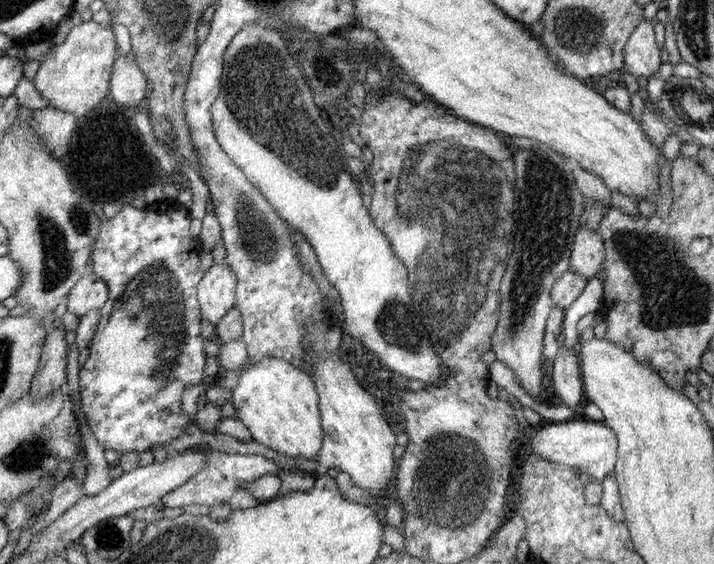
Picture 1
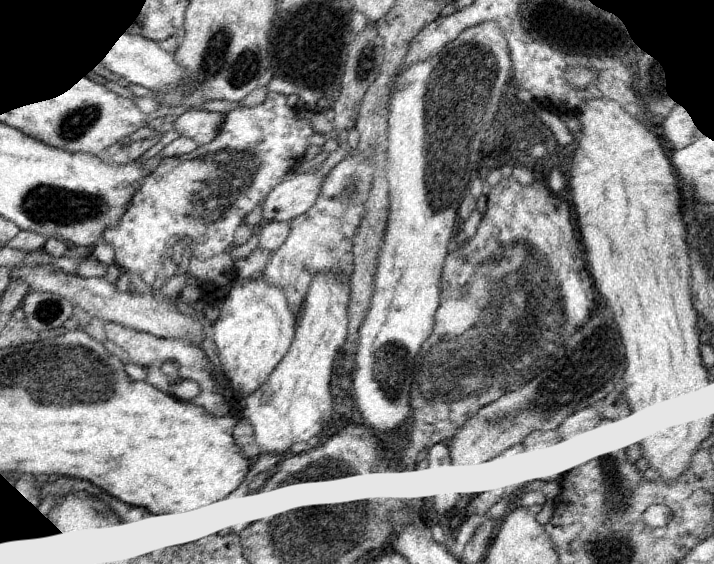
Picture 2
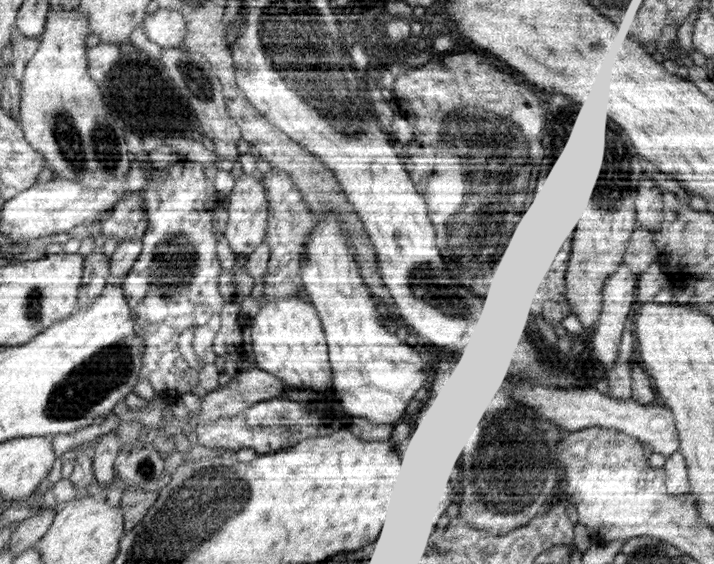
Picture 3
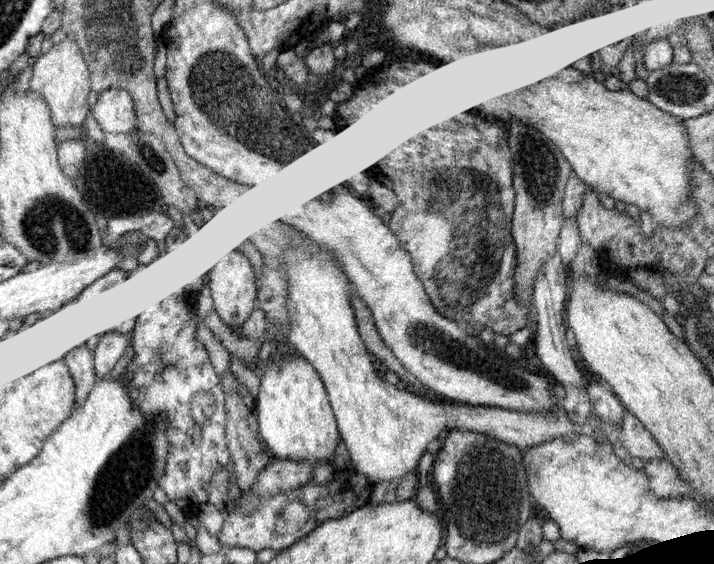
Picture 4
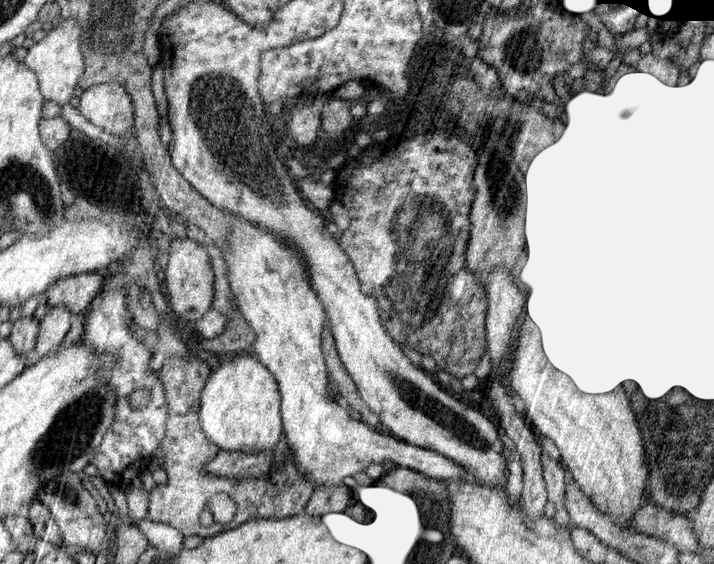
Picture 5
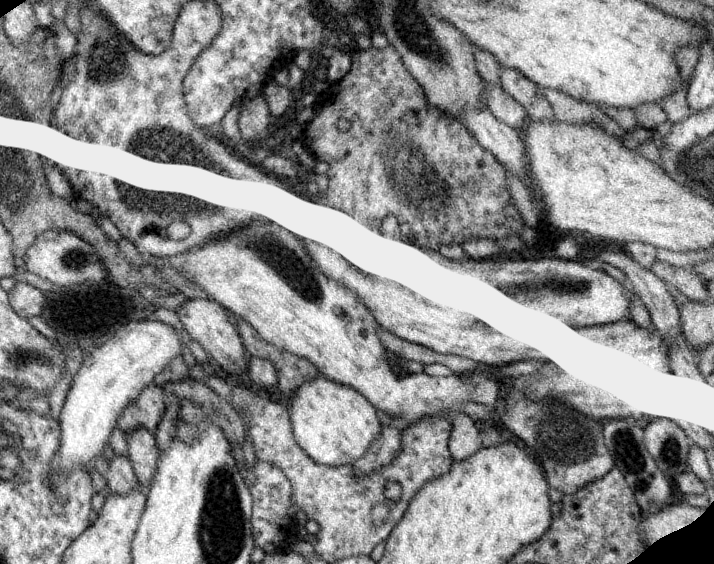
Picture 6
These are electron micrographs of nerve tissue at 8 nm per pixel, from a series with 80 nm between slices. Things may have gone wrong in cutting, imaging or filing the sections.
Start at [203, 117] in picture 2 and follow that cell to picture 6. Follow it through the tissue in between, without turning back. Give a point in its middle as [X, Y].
[147, 409]

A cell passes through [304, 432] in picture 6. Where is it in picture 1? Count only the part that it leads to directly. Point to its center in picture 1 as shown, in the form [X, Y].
[281, 405]

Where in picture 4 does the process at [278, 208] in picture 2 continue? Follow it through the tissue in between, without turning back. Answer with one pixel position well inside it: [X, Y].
[233, 279]

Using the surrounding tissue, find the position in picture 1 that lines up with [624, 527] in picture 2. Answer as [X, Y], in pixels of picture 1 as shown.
[678, 277]

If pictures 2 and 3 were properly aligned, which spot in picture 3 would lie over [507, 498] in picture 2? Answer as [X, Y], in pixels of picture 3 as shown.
[630, 313]

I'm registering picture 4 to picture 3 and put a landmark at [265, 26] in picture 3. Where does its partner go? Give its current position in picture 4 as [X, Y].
[194, 87]

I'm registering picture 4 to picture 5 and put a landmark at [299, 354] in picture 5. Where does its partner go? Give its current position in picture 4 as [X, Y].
[339, 338]

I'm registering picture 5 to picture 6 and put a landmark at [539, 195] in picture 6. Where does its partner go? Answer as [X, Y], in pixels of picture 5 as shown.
[499, 349]

